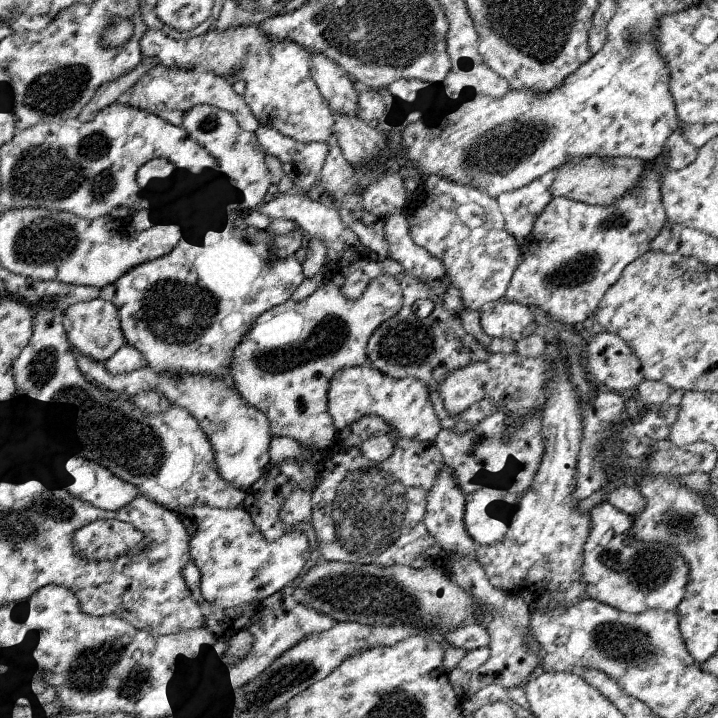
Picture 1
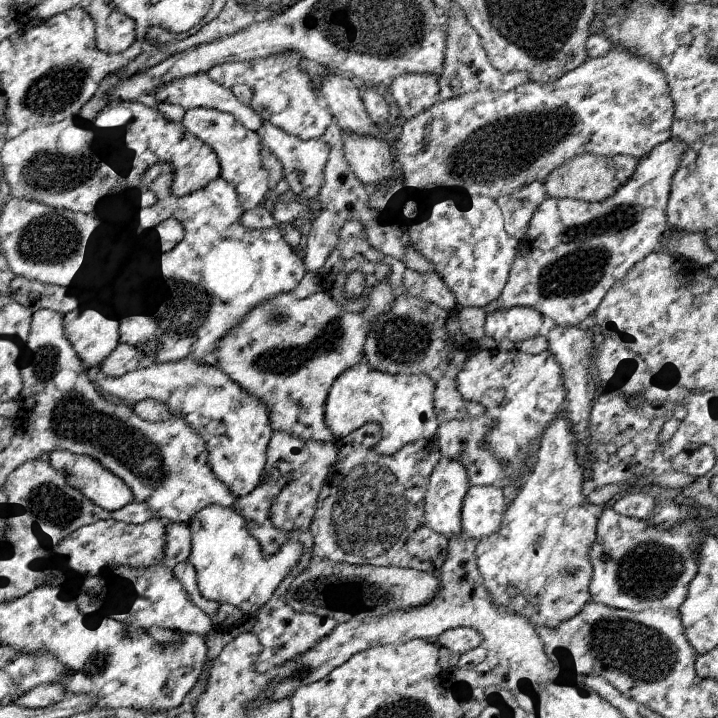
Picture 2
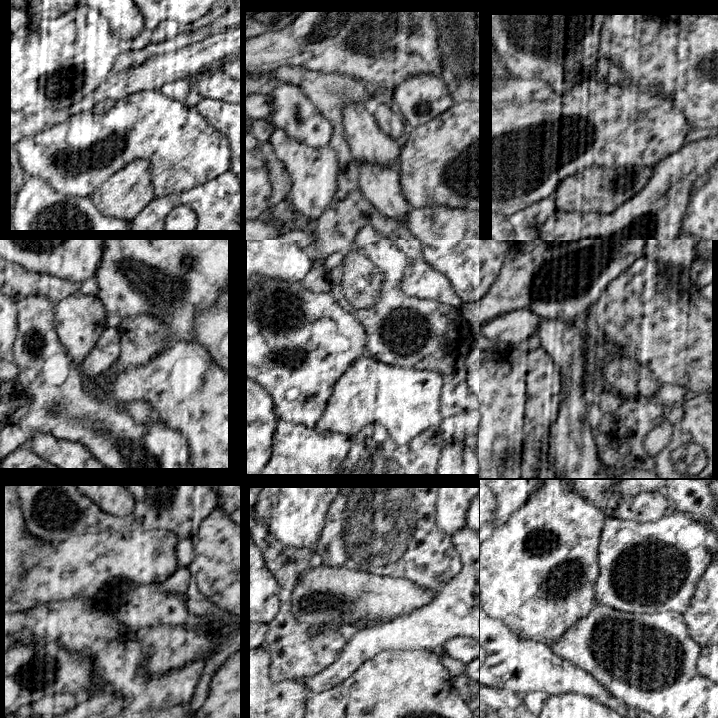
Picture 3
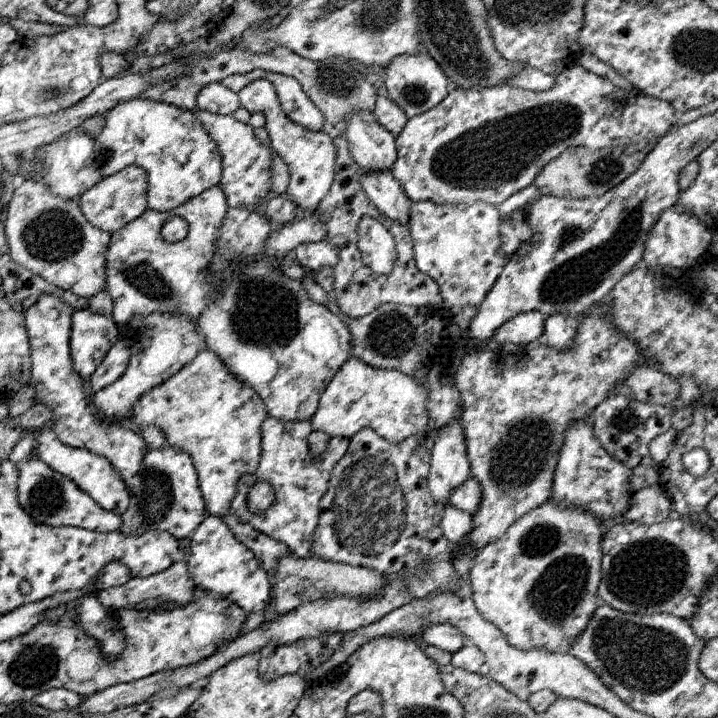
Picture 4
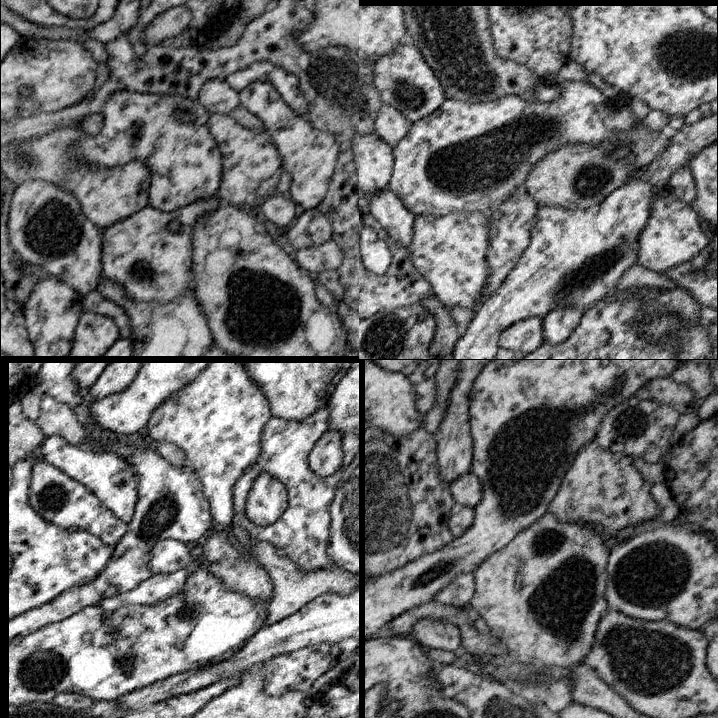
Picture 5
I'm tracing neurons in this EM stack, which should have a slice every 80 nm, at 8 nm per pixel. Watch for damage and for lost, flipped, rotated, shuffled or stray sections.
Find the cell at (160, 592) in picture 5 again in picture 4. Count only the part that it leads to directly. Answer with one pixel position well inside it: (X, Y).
(174, 584)

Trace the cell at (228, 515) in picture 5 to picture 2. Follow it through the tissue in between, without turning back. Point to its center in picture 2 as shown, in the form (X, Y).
(235, 426)

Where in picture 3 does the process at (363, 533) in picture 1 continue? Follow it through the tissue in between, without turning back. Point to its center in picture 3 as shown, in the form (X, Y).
(383, 523)

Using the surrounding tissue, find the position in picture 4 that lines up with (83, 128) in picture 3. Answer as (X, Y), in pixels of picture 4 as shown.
(72, 137)

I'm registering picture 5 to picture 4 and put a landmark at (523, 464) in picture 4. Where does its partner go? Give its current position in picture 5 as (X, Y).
(529, 465)

